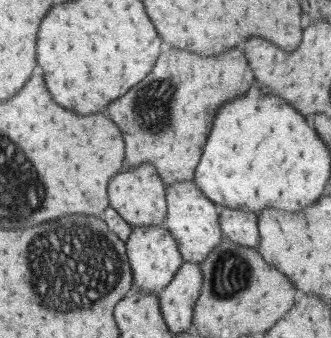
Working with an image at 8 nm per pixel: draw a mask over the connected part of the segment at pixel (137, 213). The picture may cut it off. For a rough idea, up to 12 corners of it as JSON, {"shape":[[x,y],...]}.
{"shape":[[140,165],[108,185],[110,207],[131,227],[161,225],[166,190]]}

